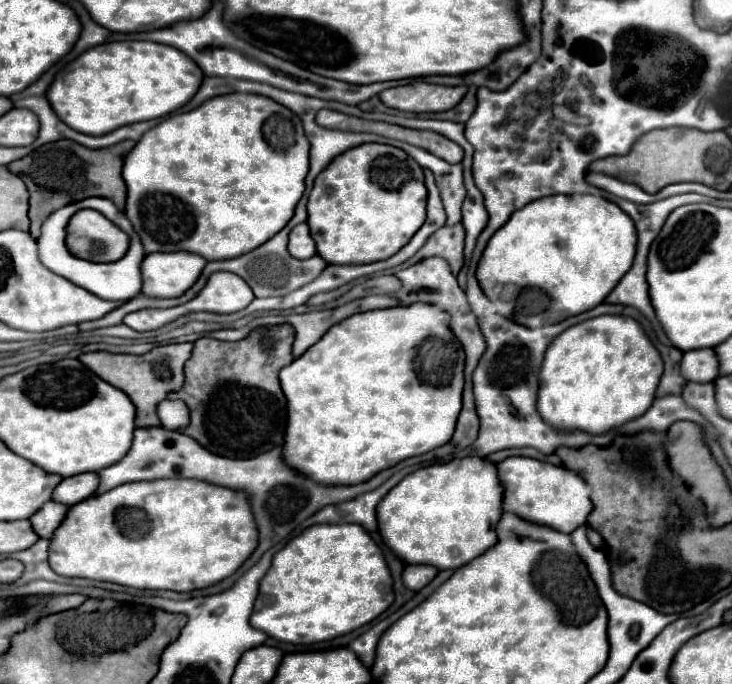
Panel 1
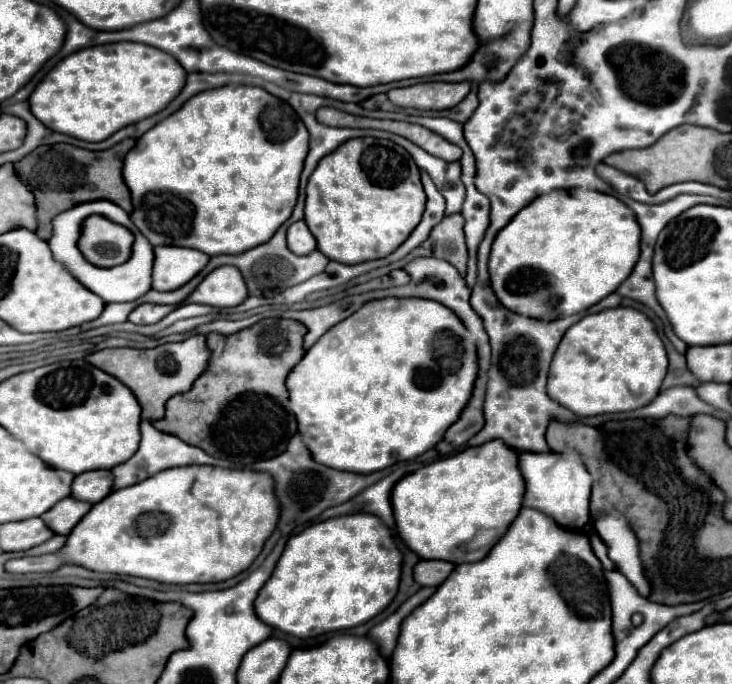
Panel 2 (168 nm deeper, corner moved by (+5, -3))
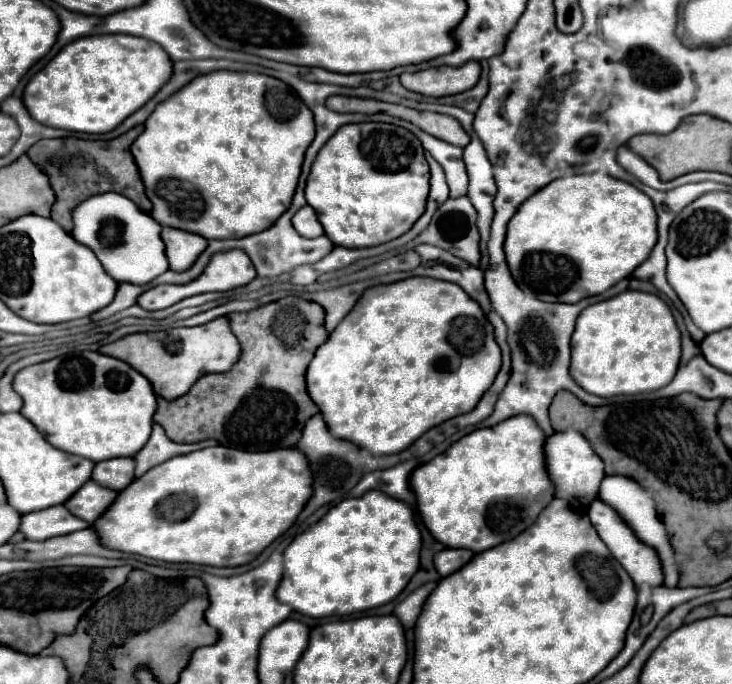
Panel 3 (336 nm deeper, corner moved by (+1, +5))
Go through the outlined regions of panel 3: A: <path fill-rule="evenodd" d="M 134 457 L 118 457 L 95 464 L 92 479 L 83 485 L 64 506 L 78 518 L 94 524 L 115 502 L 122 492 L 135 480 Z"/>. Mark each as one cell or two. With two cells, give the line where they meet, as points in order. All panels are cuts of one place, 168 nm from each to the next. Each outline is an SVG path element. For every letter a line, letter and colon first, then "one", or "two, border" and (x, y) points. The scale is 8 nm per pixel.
A: two, border (91, 479), (105, 486), (118, 492)

